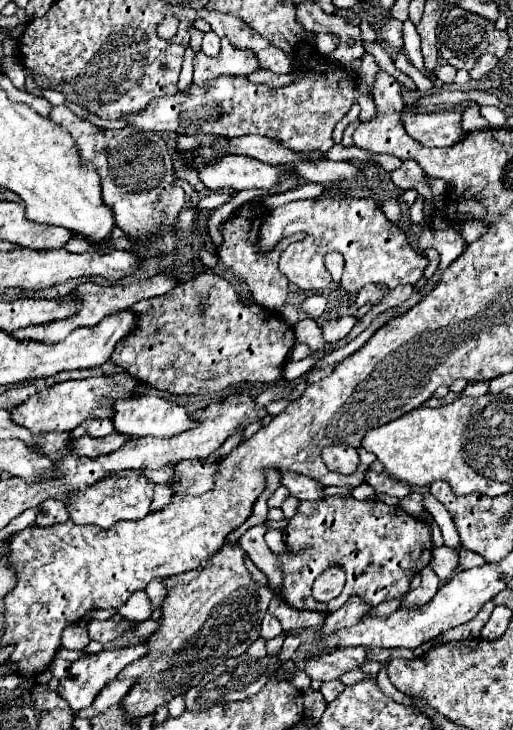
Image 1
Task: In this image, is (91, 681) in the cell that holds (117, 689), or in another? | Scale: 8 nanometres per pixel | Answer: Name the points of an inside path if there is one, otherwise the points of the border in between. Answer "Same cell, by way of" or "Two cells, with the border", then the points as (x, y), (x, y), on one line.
Two cells, with the border (76, 712), (89, 708), (94, 703), (96, 696), (102, 691), (102, 688), (105, 688), (106, 684), (109, 684), (112, 680), (117, 679)

